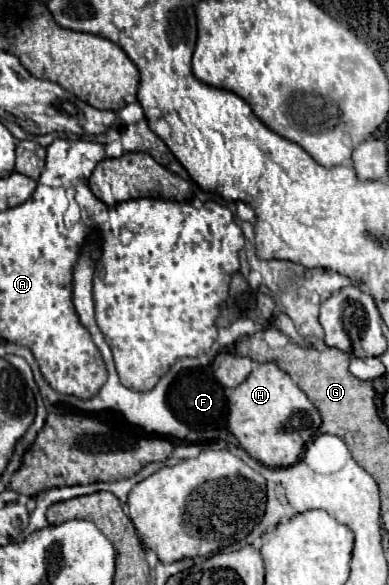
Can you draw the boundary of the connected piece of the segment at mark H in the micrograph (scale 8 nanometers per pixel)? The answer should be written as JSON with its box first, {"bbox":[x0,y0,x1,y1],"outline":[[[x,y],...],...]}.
{"bbox":[230,362,322,468],"outline":[[[274,362],[258,364],[230,396],[230,432],[252,458],[270,468],[296,464],[300,460],[304,444],[316,434],[320,424],[322,420],[318,408]]]}

